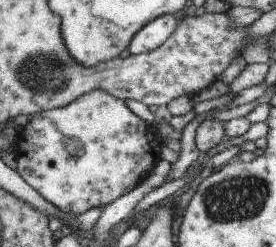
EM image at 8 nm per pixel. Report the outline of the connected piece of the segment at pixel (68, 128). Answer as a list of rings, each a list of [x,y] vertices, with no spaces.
[[[95,89],[65,107],[32,115],[17,141],[17,170],[65,213],[104,209],[137,187],[161,161],[162,145],[149,125],[123,99]]]

